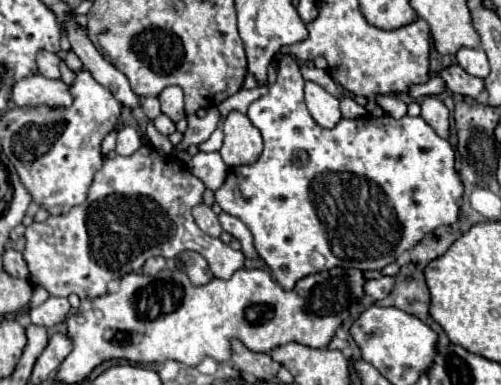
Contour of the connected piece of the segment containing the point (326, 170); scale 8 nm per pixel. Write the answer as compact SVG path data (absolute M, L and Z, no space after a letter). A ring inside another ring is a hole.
M284 55L278 61L278 79L276 83L270 87L268 95L256 99L250 109L248 109L248 117L252 119L252 123L260 129L262 137L264 137L264 151L258 157L256 163L252 165L238 165L232 167L222 183L220 189L216 189L216 203L222 207L222 211L242 219L246 223L246 227L250 229L250 233L254 235L254 247L258 251L258 255L264 259L264 263L270 267L272 277L276 279L276 283L280 287L284 287L286 291L290 291L294 287L294 283L306 275L318 273L322 269L332 269L332 267L344 267L344 269L384 269L386 265L390 265L392 261L396 261L396 257L408 249L412 249L414 245L418 245L430 231L434 231L436 227L442 225L452 225L458 221L460 215L460 201L462 201L462 193L464 193L464 185L460 181L460 175L454 167L454 149L452 145L438 137L434 133L434 129L422 119L422 117L402 117L402 119L394 119L390 115L384 117L372 117L372 115L364 115L364 117L356 117L356 119L340 119L340 123L332 129L320 127L312 115L308 113L306 105L304 105L304 77L300 73L300 67L296 63L296 59L292 55Z

